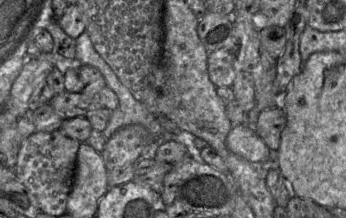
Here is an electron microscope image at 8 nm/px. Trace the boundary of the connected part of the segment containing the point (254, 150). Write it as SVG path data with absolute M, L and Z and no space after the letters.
M246 122L232 126L226 138L227 148L251 163L262 163L269 158L269 148Z

